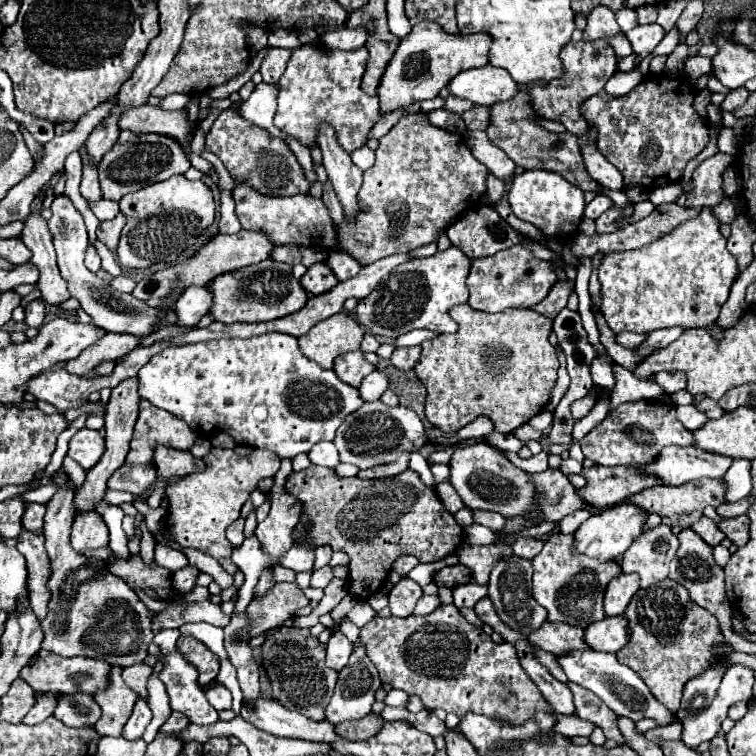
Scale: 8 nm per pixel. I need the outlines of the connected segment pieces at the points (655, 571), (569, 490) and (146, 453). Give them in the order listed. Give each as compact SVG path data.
M656 525L644 531L622 555L622 573L638 573L640 587L664 581L668 577L668 565L678 551L678 537L668 525Z
M548 469L548 471L536 473L532 477L534 477L536 489L540 493L538 501L544 505L544 509L542 509L544 521L560 521L562 517L566 517L578 509L586 509L592 515L602 511L602 509L586 503L576 493L572 483L558 469Z
M142 399L140 415L130 443L130 453L126 459L134 465L152 463L154 459L150 459L150 455L154 455L154 443L188 451L194 445L196 437L198 435L190 427L186 427L186 423L182 423L178 417L170 415L168 411L156 409L154 405Z

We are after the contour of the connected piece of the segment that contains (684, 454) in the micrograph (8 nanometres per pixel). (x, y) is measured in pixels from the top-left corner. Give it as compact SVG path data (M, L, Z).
M666 447L654 463L650 463L646 467L640 467L640 469L646 469L646 471L654 473L656 477L664 479L668 485L682 485L686 481L694 481L694 479L702 479L702 477L720 479L732 463L734 463L734 459L730 459L726 455L702 451L702 449L696 449L696 447Z

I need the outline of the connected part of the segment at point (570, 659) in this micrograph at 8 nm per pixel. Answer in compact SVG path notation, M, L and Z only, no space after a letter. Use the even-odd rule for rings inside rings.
M590 649L588 651L570 651L564 655L558 655L556 661L572 683L598 695L620 717L630 717L632 721L640 721L640 719L648 717L648 719L656 719L660 725L668 725L674 719L674 713L666 711L662 707L662 703L658 703L654 699L654 695L650 695L650 691L642 683L642 679L638 679L638 675L634 675L634 671L630 671L630 667L618 663L614 653L598 653L598 651L590 651Z

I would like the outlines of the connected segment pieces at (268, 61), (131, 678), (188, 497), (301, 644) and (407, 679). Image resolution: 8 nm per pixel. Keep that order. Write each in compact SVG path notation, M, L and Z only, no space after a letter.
M270 47L268 55L264 57L262 65L260 65L260 73L264 77L266 83L278 83L280 77L284 75L286 63L290 59L290 51L288 49L278 49L278 47Z
M138 663L138 665L132 665L128 669L124 669L122 677L126 681L126 685L130 689L134 689L144 701L148 699L148 691L146 691L146 685L148 685L148 679L152 675L152 667L146 665L146 663Z
M212 449L204 457L204 463L204 471L186 475L166 487L166 495L170 499L166 529L180 545L200 549L214 559L224 559L232 555L232 545L224 535L226 527L240 517L240 509L256 489L256 483L264 477L276 475L280 457L264 449L252 449L244 457L238 455L236 449Z
M278 627L272 629L262 645L262 665L272 683L272 697L292 711L322 721L326 719L326 705L332 697L336 685L336 671L330 671L324 665L324 645L310 635L308 629L296 627Z
M440 605L430 615L410 615L406 619L400 617L374 617L368 625L360 629L360 643L366 647L368 659L380 673L382 683L390 683L394 689L402 689L408 695L418 695L428 711L444 709L454 711L458 717L466 715L468 711L486 715L486 717L500 717L512 723L524 723L532 711L544 709L552 711L552 707L542 699L542 693L532 683L532 679L524 673L518 663L518 655L514 647L508 643L494 643L480 627L468 623L456 605Z

